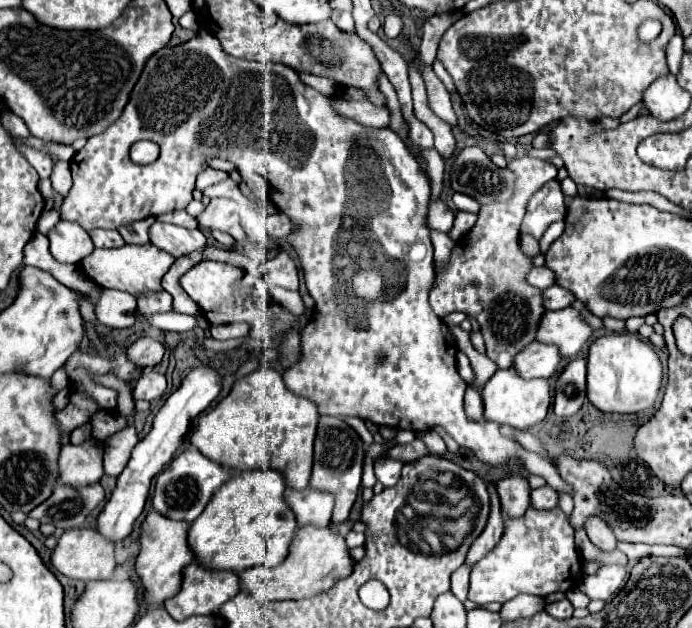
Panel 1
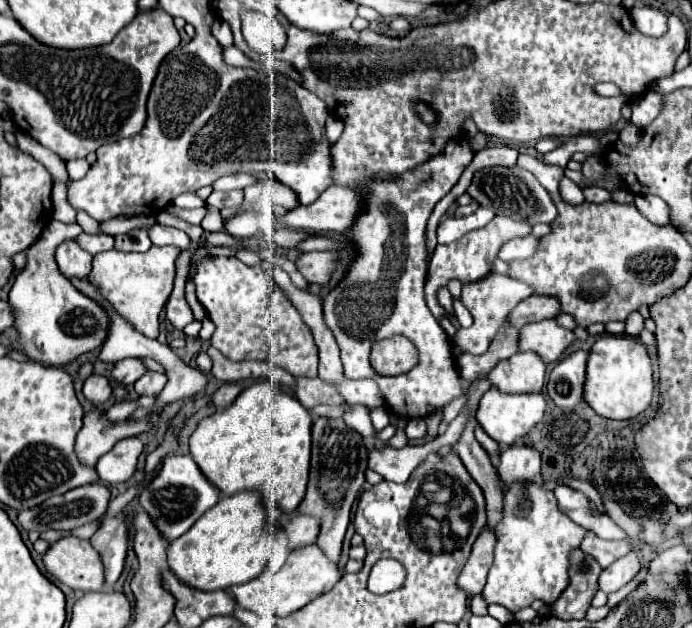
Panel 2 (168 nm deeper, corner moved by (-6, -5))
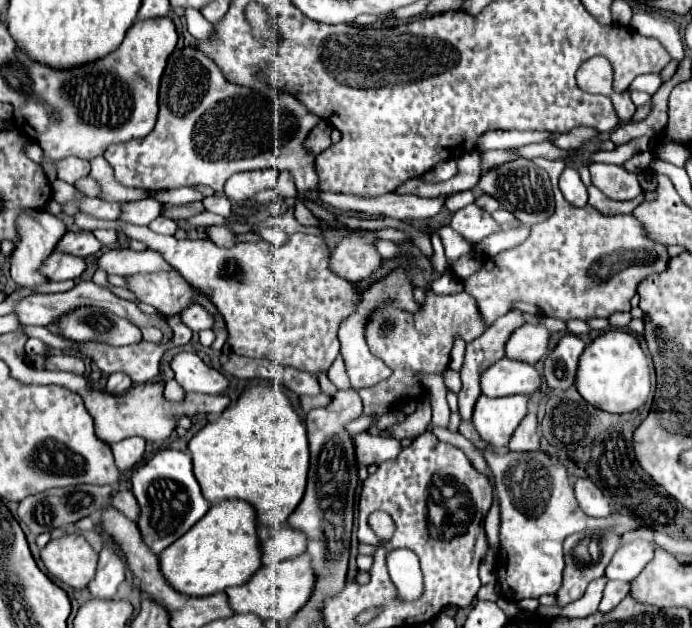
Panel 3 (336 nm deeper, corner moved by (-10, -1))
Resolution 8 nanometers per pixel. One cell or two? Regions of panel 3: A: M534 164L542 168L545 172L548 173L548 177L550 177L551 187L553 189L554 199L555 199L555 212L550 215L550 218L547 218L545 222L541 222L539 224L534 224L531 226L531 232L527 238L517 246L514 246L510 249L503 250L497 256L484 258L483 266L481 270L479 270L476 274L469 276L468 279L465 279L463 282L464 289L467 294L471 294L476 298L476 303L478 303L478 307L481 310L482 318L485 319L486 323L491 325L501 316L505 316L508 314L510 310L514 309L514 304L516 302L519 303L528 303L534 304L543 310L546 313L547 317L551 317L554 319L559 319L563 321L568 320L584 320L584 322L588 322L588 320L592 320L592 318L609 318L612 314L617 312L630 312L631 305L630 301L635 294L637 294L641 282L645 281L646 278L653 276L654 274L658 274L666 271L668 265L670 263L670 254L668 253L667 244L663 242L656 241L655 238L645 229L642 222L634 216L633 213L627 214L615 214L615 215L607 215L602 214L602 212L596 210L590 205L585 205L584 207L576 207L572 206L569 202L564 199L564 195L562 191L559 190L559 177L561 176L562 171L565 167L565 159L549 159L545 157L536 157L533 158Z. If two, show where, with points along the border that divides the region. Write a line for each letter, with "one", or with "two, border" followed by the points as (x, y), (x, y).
A: one

